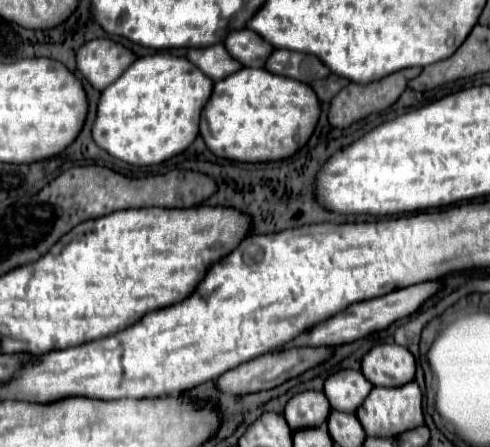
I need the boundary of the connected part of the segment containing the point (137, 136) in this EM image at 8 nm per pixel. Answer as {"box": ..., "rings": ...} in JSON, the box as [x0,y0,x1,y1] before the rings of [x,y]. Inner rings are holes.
{"box":[93,53,213,165],"rings":[[[153,53],[147,57],[139,57],[121,75],[119,81],[109,85],[101,93],[97,119],[93,125],[93,139],[109,155],[131,165],[155,165],[167,161],[169,157],[185,151],[199,135],[201,111],[209,101],[211,91],[213,91],[213,81],[203,71],[199,71],[199,67],[195,69],[187,57],[175,57],[169,53]]]}

